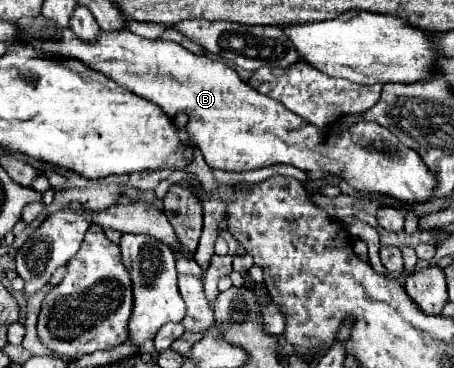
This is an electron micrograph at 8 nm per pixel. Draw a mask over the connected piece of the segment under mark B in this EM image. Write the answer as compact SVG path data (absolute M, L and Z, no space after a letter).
M44 16L38 18L22 18L22 22L16 22L18 34L24 42L30 42L34 48L42 50L46 56L52 58L76 58L86 62L90 68L104 72L108 78L112 78L122 88L158 104L166 114L188 114L188 134L194 136L196 146L204 154L204 160L210 168L230 170L230 172L244 172L244 170L256 170L272 164L292 164L300 170L310 172L310 178L322 178L324 174L338 174L358 192L370 192L370 194L388 194L404 202L430 202L430 190L434 188L434 176L430 170L426 170L426 164L414 150L408 146L402 146L390 130L376 122L358 122L350 130L344 130L340 134L328 134L300 118L298 114L290 112L284 104L278 100L260 94L258 90L250 88L236 70L232 70L224 62L210 60L206 56L196 56L188 52L184 46L176 42L166 40L148 40L142 36L132 34L130 30L120 32L100 32L98 42L82 42L80 38L74 38L72 30L62 30L60 26L54 26Z

